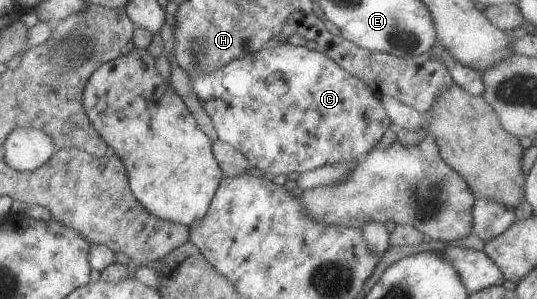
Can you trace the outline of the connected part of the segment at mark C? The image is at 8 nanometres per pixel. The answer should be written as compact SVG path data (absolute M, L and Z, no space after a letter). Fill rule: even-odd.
M289 43L277 45L271 49L258 50L257 53L246 54L237 61L232 61L229 65L220 67L217 71L204 72L202 75L191 77L194 90L204 105L206 112L210 114L215 122L219 140L230 143L234 148L246 155L246 160L250 167L258 168L262 176L276 177L277 175L300 174L312 169L334 163L358 160L379 142L380 136L386 132L386 128L391 124L388 115L382 106L381 100L369 89L369 86L359 78L348 74L340 68L330 57L320 51L311 51L308 47L296 46Z

